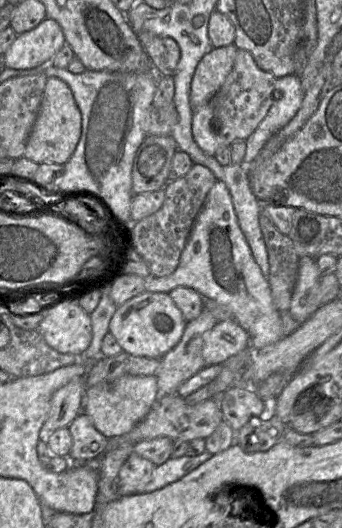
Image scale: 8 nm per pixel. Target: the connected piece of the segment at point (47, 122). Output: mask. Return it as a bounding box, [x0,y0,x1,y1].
[23,77,81,164]

